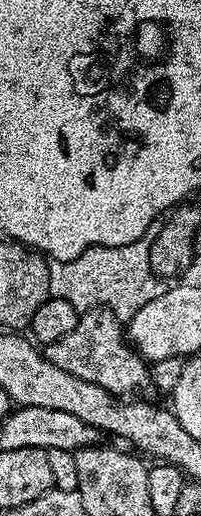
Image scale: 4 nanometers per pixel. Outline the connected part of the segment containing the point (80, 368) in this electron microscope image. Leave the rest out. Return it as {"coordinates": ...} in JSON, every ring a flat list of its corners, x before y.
{"coordinates":[[109,310,83,311,74,332,70,332,70,336,62,336,62,340,54,340,54,344,44,346,42,353,45,358,50,360,50,364,54,364,90,384,98,384,117,396,131,395,131,390,140,390,144,385,147,387,150,382,149,363,129,345,122,333,121,319,117,318,115,314,111,314]]}

